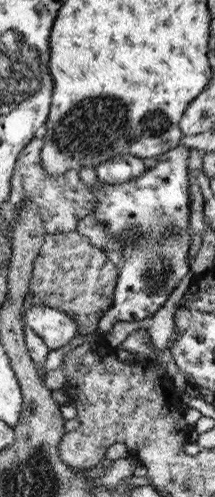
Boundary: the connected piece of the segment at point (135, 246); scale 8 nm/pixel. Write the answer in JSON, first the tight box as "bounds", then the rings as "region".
{"bounds":[41,146,192,373],"region":[[[176,146],[169,152],[158,157],[158,164],[152,168],[145,168],[140,177],[124,183],[110,184],[99,181],[92,189],[99,205],[91,213],[98,221],[105,225],[105,231],[112,234],[117,240],[122,238],[125,241],[123,251],[124,263],[121,267],[121,276],[118,277],[117,304],[109,312],[106,312],[101,319],[101,328],[98,333],[87,336],[77,336],[68,345],[56,350],[50,350],[44,368],[41,373],[55,371],[62,366],[64,355],[71,349],[76,349],[78,345],[90,343],[94,338],[105,337],[110,333],[116,321],[140,321],[148,319],[168,301],[170,292],[181,282],[181,279],[190,271],[191,265],[187,261],[188,249],[190,246],[189,231],[189,204],[192,203],[192,190],[189,185],[189,175],[186,171],[188,165],[188,147]]]}

